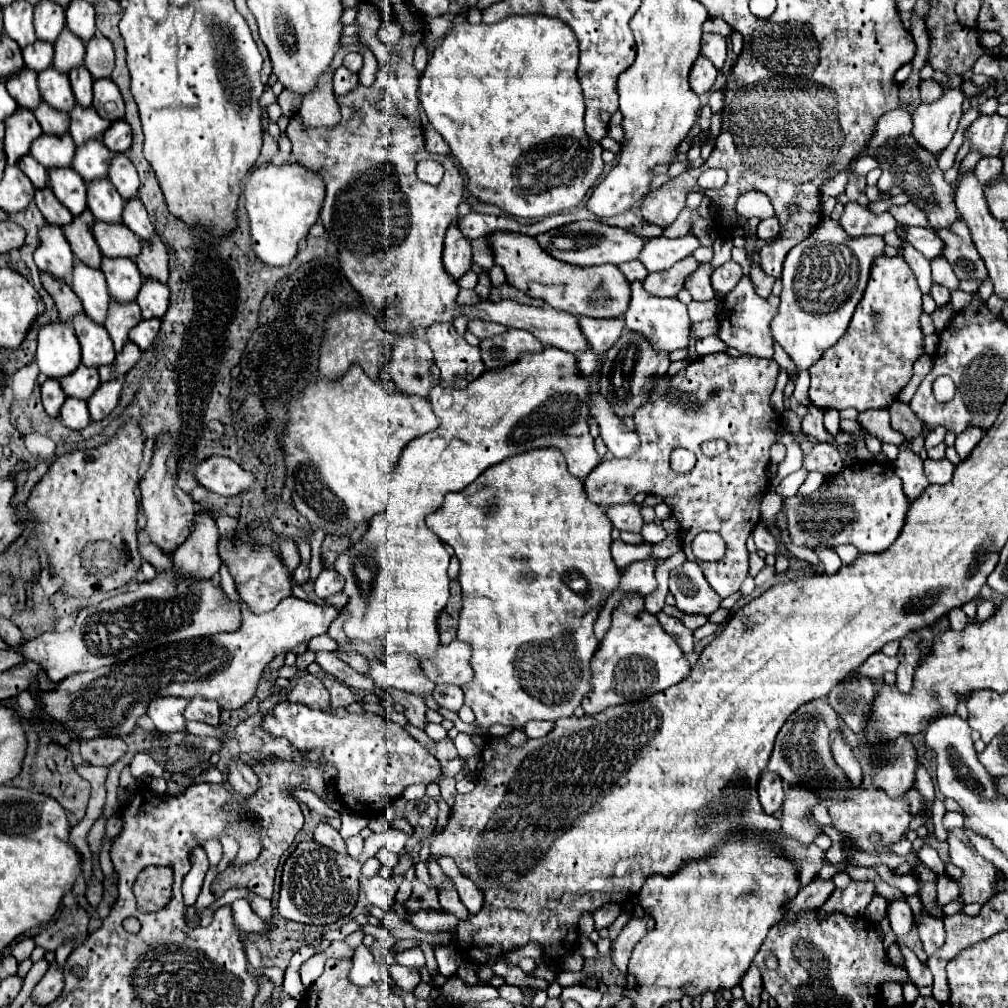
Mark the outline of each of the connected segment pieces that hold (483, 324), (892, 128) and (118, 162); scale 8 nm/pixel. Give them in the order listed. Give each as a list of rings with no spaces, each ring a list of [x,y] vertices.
[[[472,319],[468,321],[468,329],[478,337],[478,339],[488,339],[488,337],[494,337],[498,333],[504,333],[508,327],[504,325],[490,325],[490,321],[484,321],[484,319]]]
[[[898,107],[892,109],[888,113],[884,113],[878,123],[876,130],[868,143],[868,155],[872,158],[876,157],[876,149],[883,145],[889,138],[896,138],[902,133],[910,133],[912,131],[912,117],[906,109]]]
[[[114,153],[108,169],[108,179],[118,189],[124,199],[132,199],[138,195],[138,173],[126,153]]]

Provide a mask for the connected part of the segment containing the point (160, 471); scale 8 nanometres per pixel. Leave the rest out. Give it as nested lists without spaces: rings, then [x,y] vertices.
[[[160,435],[156,441],[156,449],[154,449],[150,467],[140,481],[140,491],[142,491],[142,511],[146,515],[144,529],[150,533],[152,543],[156,543],[160,549],[168,549],[168,551],[174,551],[180,543],[186,541],[186,537],[192,531],[194,517],[196,517],[196,503],[176,483],[176,477],[178,477],[176,467],[178,467],[176,441],[170,435],[166,435],[166,437]]]

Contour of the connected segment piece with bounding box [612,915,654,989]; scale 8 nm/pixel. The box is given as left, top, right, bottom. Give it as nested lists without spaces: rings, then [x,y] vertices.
[[[646,915],[644,919],[634,917],[616,937],[616,941],[612,943],[612,963],[616,969],[620,969],[626,975],[627,989],[632,989],[636,986],[635,978],[628,974],[628,961],[630,961],[630,953],[634,949],[634,945],[648,933],[654,929],[654,921]]]

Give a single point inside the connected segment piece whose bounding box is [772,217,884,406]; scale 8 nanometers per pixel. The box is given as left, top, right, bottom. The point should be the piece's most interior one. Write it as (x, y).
(824, 277)

